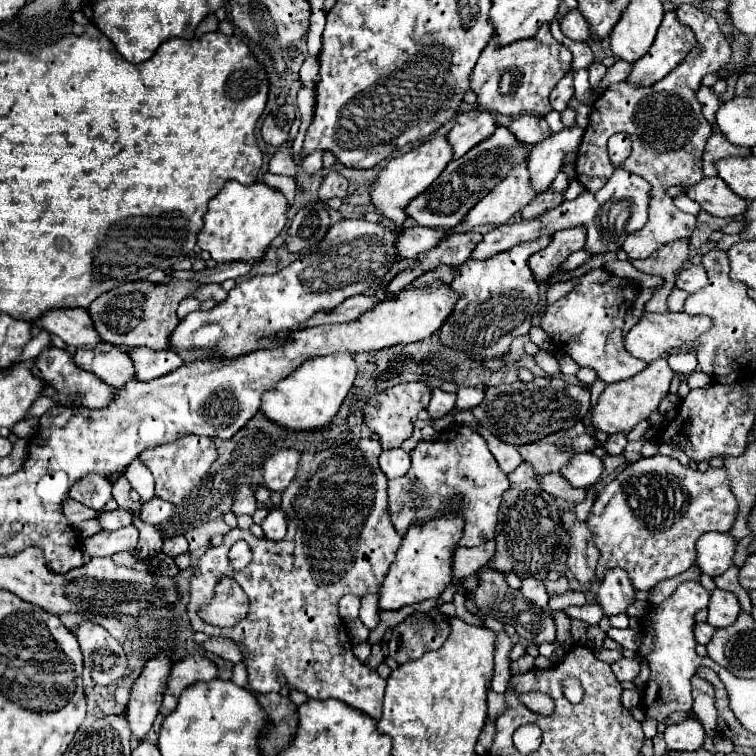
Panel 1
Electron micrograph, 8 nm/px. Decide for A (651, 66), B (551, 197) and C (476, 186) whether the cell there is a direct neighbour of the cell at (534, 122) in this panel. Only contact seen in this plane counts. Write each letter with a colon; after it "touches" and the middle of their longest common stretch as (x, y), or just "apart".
A: apart
B: apart
C: touches (516, 138)

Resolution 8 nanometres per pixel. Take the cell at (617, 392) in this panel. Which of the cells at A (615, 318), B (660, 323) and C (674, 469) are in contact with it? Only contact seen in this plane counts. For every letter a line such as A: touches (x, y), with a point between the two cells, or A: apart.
A: touches (629, 377)
B: touches (655, 359)
C: apart

